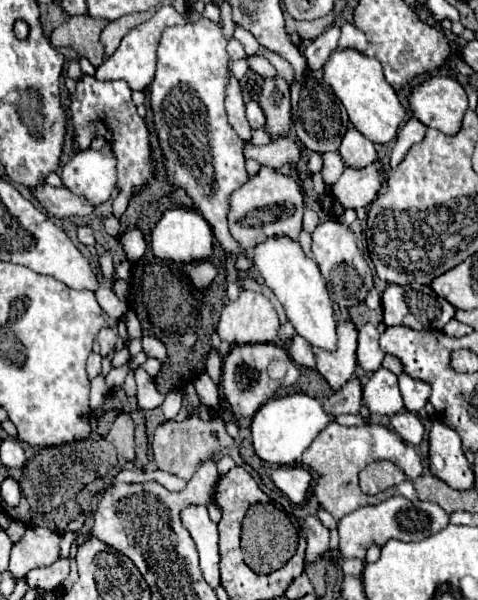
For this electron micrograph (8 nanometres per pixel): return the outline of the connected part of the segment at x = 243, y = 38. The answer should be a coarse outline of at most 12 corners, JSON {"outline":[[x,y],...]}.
{"outline":[[236,28],[234,38],[248,56],[260,56],[260,44],[248,30]]}

